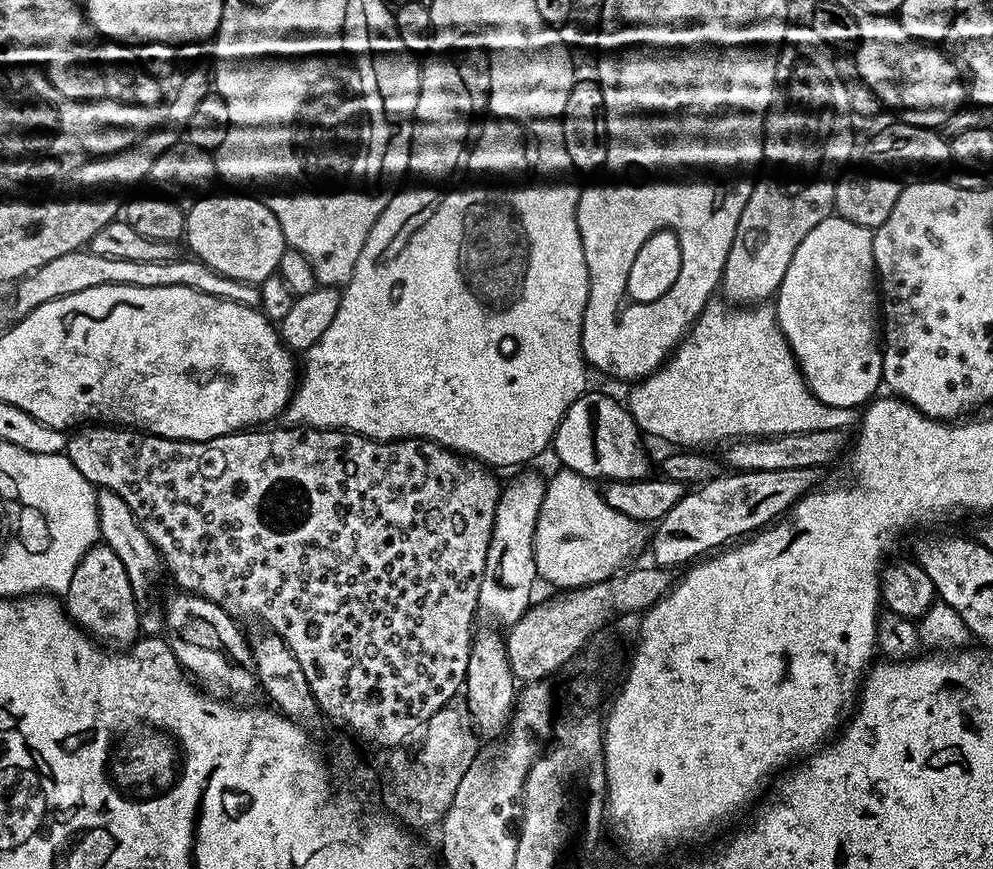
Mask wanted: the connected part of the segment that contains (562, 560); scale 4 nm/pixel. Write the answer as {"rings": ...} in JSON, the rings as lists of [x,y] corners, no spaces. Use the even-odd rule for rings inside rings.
{"rings":[[[565,467],[559,471],[553,480],[547,481],[534,534],[534,558],[539,579],[557,584],[560,590],[584,588],[587,584],[609,580],[625,567],[623,564],[643,544],[645,547],[645,525],[637,524],[626,518],[626,514],[614,510],[589,477],[577,476]]]}

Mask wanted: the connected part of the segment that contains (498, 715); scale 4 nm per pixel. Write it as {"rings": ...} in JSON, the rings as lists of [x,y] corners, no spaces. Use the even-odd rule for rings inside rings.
{"rings":[[[487,626],[475,633],[472,638],[472,645],[470,646],[470,662],[466,666],[466,678],[464,679],[464,688],[466,689],[466,696],[468,692],[468,700],[466,699],[466,707],[471,713],[473,720],[481,737],[496,736],[505,731],[508,726],[508,721],[512,719],[512,709],[516,703],[518,695],[518,681],[512,675],[512,667],[508,661],[508,645],[505,637],[500,636],[494,632],[493,627]]]}

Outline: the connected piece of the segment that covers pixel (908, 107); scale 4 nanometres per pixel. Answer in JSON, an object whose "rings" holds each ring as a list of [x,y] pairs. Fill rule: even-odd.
{"rings":[[[864,12],[858,19],[860,38],[855,45],[854,57],[857,64],[859,83],[869,88],[885,109],[900,112],[899,119],[905,124],[917,124],[923,128],[939,129],[948,120],[948,112],[966,104],[966,84],[957,65],[947,55],[939,52],[939,47],[928,42],[912,40],[906,30],[902,30],[899,19],[892,14]]]}

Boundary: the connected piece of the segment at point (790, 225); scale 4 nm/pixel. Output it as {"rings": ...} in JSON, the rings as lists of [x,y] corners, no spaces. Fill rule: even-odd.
{"rings":[[[789,23],[776,58],[776,93],[764,117],[764,159],[759,169],[760,177],[755,177],[746,210],[742,210],[742,218],[738,218],[734,242],[720,279],[719,291],[722,296],[724,292],[723,299],[729,305],[755,306],[771,301],[780,291],[782,278],[786,278],[798,242],[802,242],[818,222],[833,215],[839,168],[852,156],[854,115],[849,85],[839,77],[837,57],[832,52],[829,44],[818,38],[811,24]]]}

